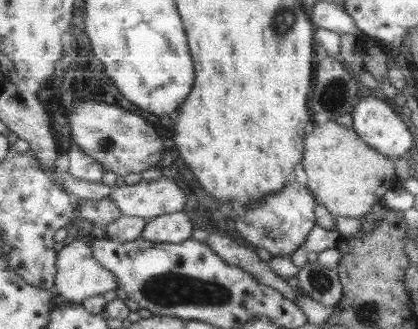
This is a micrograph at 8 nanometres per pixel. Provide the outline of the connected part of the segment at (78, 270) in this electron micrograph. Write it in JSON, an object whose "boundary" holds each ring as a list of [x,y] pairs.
{"boundary":[[[91,235],[86,236],[86,238],[76,238],[59,251],[56,261],[59,273],[54,290],[66,301],[82,303],[85,299],[102,295],[106,291],[112,291],[119,287],[119,280],[115,277],[115,273],[110,268],[102,266],[94,258],[94,248],[92,248],[94,239],[95,237]]]}

